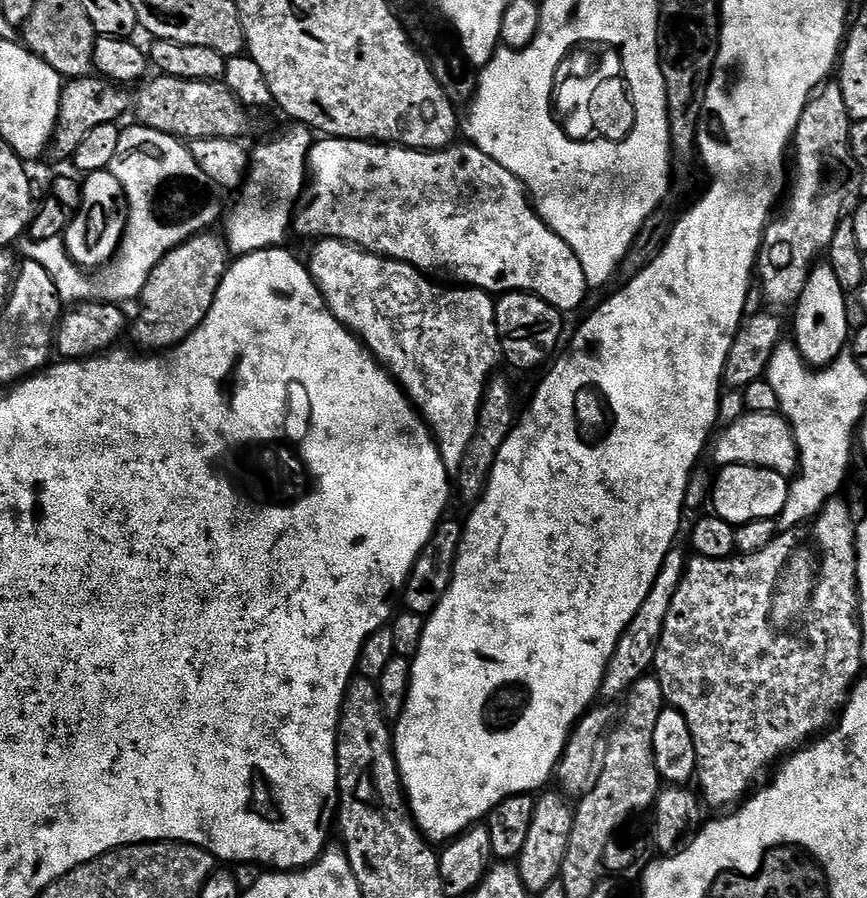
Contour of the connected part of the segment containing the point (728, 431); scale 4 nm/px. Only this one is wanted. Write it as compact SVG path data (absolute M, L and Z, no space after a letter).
M745 411L744 415L738 417L733 424L723 425L722 431L724 433L720 437L718 437L719 435L715 437L710 448L710 456L712 452L712 460L716 466L749 464L785 474L792 474L797 471L796 439L788 421L776 412L758 414L757 412Z

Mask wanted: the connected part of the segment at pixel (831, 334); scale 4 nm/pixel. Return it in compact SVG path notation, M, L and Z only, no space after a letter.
M827 262L817 263L816 267L808 274L808 281L802 290L799 300L794 305L796 311L796 321L793 322L792 328L796 331L794 343L800 356L807 364L815 369L827 368L828 365L835 362L839 356L845 355L846 345L850 340L850 328L848 332L848 300L844 287L834 278L834 270Z

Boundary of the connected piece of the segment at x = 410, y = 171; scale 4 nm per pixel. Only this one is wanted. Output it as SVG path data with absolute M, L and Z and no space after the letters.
M320 138L313 143L312 150L308 153L307 171L310 173L312 200L305 199L295 213L295 235L312 236L311 238L321 240L345 240L348 244L357 244L359 248L365 248L366 251L376 256L383 256L386 260L401 260L403 264L413 264L425 274L432 274L432 271L440 272L444 268L446 275L456 279L453 281L470 288L481 288L489 294L533 292L538 298L550 302L550 306L554 306L562 314L569 314L568 312L574 311L575 308L582 307L584 299L590 295L582 262L578 262L574 250L570 250L570 246L566 246L566 242L562 242L562 238L558 238L558 234L554 234L554 230L550 230L550 226L544 224L544 219L537 216L536 209L530 203L520 181L515 176L511 176L505 168L498 166L494 158L482 154L482 150L478 150L470 143L460 142L455 146L442 148L439 152L426 152L419 148L402 148L371 140Z

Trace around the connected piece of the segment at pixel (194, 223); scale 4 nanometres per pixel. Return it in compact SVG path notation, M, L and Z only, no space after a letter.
M139 122L133 125L133 128L125 127L121 131L118 150L114 153L114 162L110 162L107 169L120 183L123 199L125 201L128 199L124 236L120 239L120 248L111 263L95 274L81 270L69 258L64 241L59 236L32 240L24 248L23 255L29 260L38 262L38 266L43 266L46 274L54 278L54 286L58 286L58 294L65 305L72 306L77 302L103 302L113 306L124 306L127 300L139 301L142 290L146 286L146 278L150 278L154 266L158 266L158 262L162 262L162 258L166 258L170 250L174 250L191 236L200 235L216 220L215 214L208 212L212 208L212 196L208 193L210 181L206 178L206 174L202 174L198 162L194 162L189 145L165 132L146 128Z

